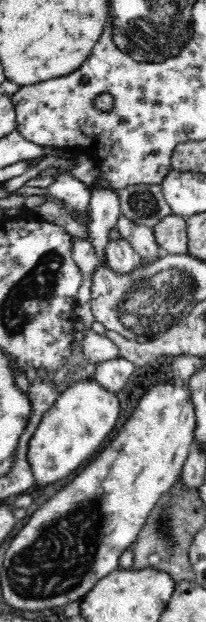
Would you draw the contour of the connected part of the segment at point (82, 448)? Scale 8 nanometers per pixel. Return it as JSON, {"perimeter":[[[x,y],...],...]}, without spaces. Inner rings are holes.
{"perimeter":[[[74,377],[69,385],[63,385],[54,405],[44,413],[38,430],[30,441],[28,457],[36,484],[45,486],[72,475],[82,465],[90,463],[102,443],[120,419],[120,399],[100,385],[96,378]]]}

